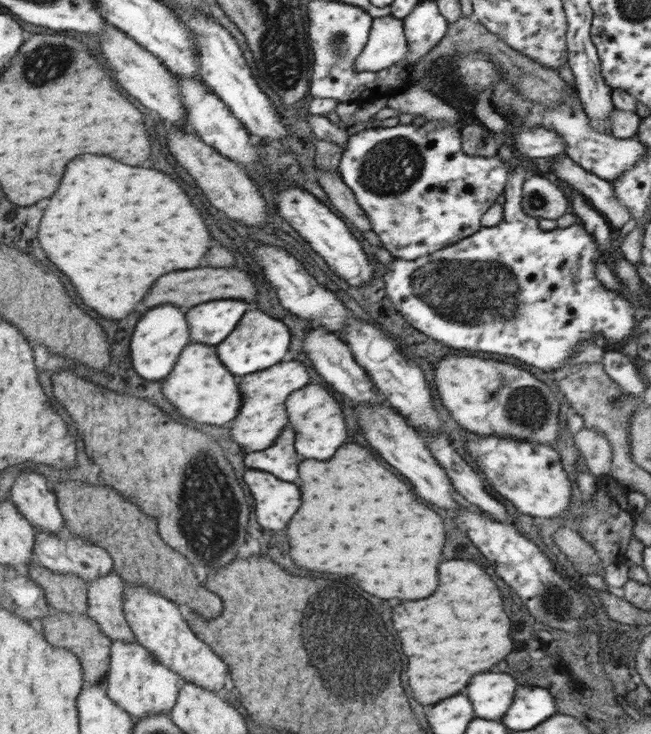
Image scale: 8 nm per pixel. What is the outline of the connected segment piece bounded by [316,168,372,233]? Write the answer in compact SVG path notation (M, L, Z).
M316 168L316 172L318 174L318 182L328 195L334 208L338 212L342 212L342 216L348 218L350 224L362 233L372 230L372 223L370 223L366 211L362 210L362 207L358 205L352 189L344 183L340 173L320 168Z

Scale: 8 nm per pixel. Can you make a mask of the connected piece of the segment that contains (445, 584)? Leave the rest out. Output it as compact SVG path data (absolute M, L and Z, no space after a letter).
M450 560L450 562L444 562L440 564L440 592L436 592L436 596L430 596L426 600L416 600L416 602L402 602L394 608L394 626L398 628L400 632L400 638L402 638L402 646L404 646L404 654L408 656L408 684L416 696L416 700L420 704L438 704L440 700L448 698L448 696L454 696L458 692L462 692L468 684L468 680L474 676L474 674L480 674L480 672L488 672L496 662L500 662L506 654L510 654L510 650L514 648L514 642L510 638L510 618L508 614L504 612L504 602L502 602L502 596L500 596L500 590L498 586L494 584L494 580L484 572L484 568L480 568L476 562L472 560Z

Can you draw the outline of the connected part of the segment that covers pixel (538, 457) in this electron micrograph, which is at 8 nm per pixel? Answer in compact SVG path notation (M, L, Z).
M468 434L468 450L478 468L486 474L486 482L514 504L517 510L534 518L566 518L572 506L572 482L560 462L560 454L548 446L510 436Z

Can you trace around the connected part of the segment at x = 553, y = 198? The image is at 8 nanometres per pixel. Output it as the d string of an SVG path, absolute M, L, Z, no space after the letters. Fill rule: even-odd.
M532 174L523 184L523 208L538 220L558 220L568 212L568 198L548 178Z

